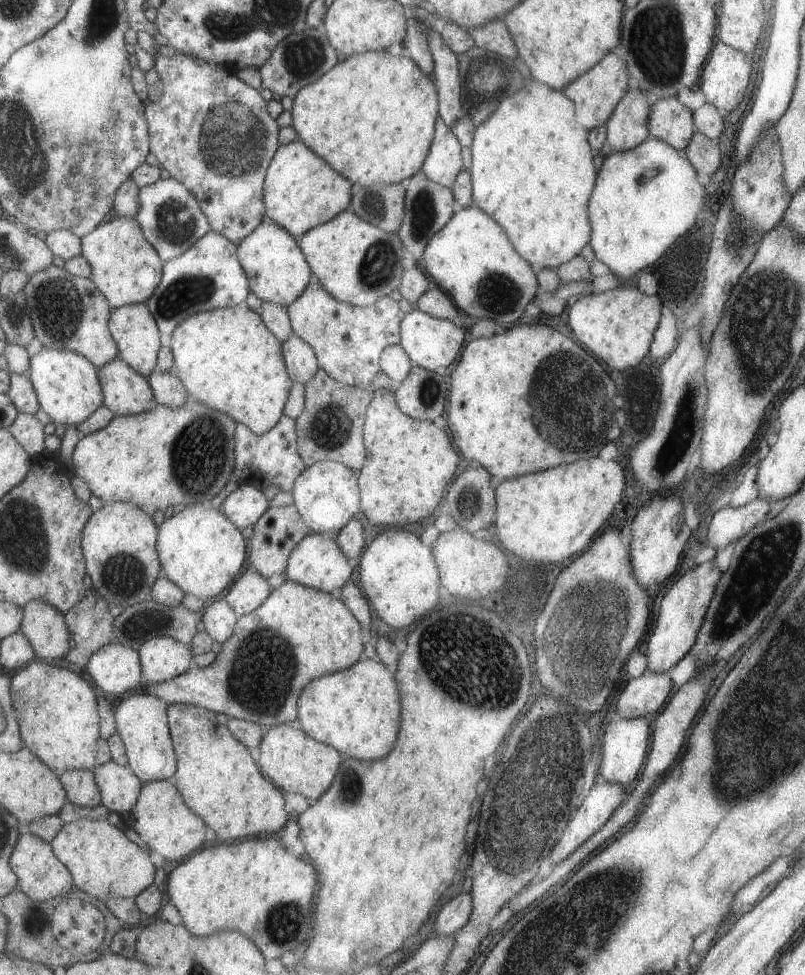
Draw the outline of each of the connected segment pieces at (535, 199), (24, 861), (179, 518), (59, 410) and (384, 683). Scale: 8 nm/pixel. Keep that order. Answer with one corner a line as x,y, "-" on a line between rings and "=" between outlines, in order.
521,79
522,86
511,92
497,105
496,111
489,115
489,120
476,129
474,143
471,148
473,161
470,166
473,188
477,206
481,207
492,219
499,224
508,235
509,242
529,264
538,264
543,268
556,269
570,258
577,256
579,251
590,239
590,224
588,221
587,203
596,179
595,164
593,163
592,148
588,143
588,130
581,126
575,116
573,103
563,94
562,89
554,89
545,83
535,80
=
31,830
20,834
20,841
10,858
12,869
20,878
19,889
25,891
34,901
48,901
73,890
74,876
68,866
57,858
56,851
51,843
37,836
=
199,504
182,507
175,512
177,514
160,525
158,534
157,548
164,576
177,583
187,594
203,601
217,598
237,582
247,560
249,541
219,507
=
43,346
41,352
33,356
28,375
37,391
42,410
52,422
77,426
90,419
105,405
99,371
100,369
83,355
63,348
50,349
=
362,658
355,666
313,679
299,701
299,723
305,733
322,743
334,746
348,757
381,760
395,748
402,725
402,696
396,675
380,660

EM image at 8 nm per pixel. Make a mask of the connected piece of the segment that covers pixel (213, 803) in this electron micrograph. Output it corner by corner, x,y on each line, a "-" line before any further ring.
175,703
168,708
168,719
178,758
175,784
189,808
204,818
217,838
236,842
279,832
288,825
290,814
286,809
285,792
263,774
252,751
233,734
228,725
219,724
216,712
200,706

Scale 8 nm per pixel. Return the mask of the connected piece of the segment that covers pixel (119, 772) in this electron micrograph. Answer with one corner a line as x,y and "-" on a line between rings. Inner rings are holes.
112,759
107,764
97,766
94,773
101,789
102,804
119,815
131,812
144,788
144,782
131,765
123,766

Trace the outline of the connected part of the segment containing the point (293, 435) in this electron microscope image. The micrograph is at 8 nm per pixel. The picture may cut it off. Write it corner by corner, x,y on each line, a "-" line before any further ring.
289,415
281,417
279,424
265,434
255,434
247,425
240,424
236,430
236,477
267,490
275,486
283,492
293,492
295,481
307,468
298,450
297,420

